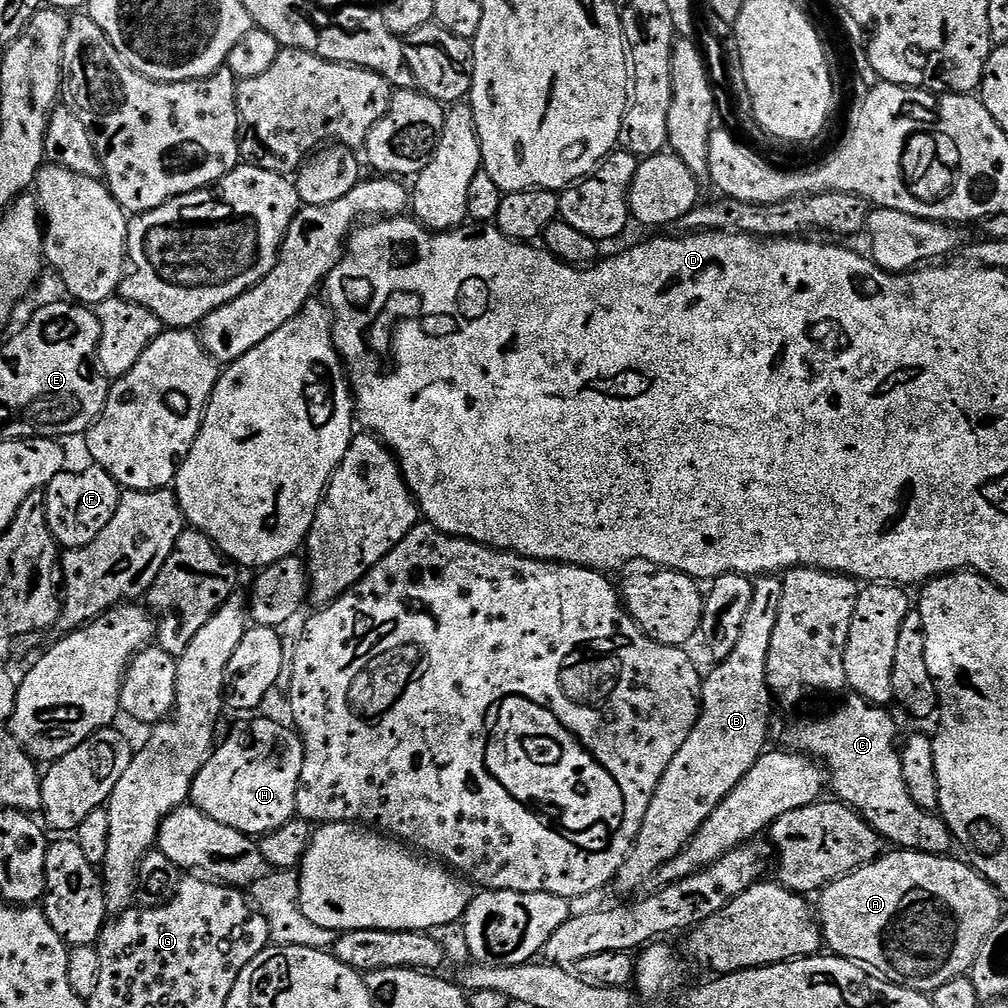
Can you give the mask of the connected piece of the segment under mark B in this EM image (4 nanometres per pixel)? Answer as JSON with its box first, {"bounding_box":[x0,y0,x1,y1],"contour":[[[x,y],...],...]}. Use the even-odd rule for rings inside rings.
{"bounding_box":[614,575,784,894],"contour":[[[779,575],[761,576],[754,584],[754,602],[750,602],[750,611],[746,614],[746,622],[742,622],[742,634],[738,634],[738,642],[730,655],[723,657],[720,664],[709,675],[705,675],[701,683],[701,711],[694,730],[686,740],[682,749],[674,756],[667,767],[666,774],[660,780],[658,790],[647,807],[646,818],[632,843],[631,853],[626,862],[619,868],[614,881],[614,888],[622,894],[636,891],[640,886],[655,877],[662,865],[681,853],[693,835],[709,818],[713,810],[720,805],[726,794],[730,792],[746,776],[754,762],[767,749],[770,734],[770,718],[774,697],[768,684],[768,655],[774,628],[778,626],[778,614],[782,610],[782,594],[784,581]]]}

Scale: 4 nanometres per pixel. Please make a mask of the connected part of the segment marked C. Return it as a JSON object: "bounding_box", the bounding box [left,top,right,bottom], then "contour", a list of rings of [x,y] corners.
{"bounding_box":[792,694,953,853],"contour":[[[855,694],[844,698],[832,716],[798,725],[792,732],[795,747],[822,762],[830,777],[831,791],[836,791],[835,799],[860,813],[889,845],[913,852],[951,853],[953,832],[935,811],[920,808],[910,794],[904,777],[904,757],[898,744],[896,748],[900,728],[889,709],[882,704],[869,704]]]}

